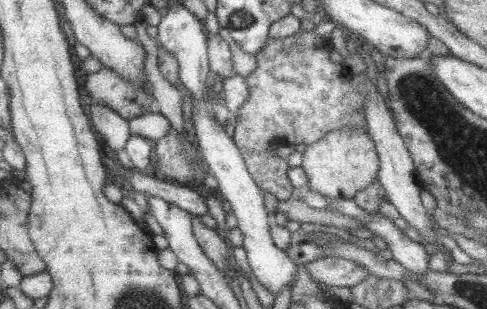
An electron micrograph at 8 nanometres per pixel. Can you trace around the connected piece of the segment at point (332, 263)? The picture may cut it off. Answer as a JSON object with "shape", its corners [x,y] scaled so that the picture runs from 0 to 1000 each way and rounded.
{"shape":[[[659,832],[622,858],[630,887],[647,913],[659,913],[671,929],[710,926],[719,932],[758,890],[743,861],[696,832]]]}

